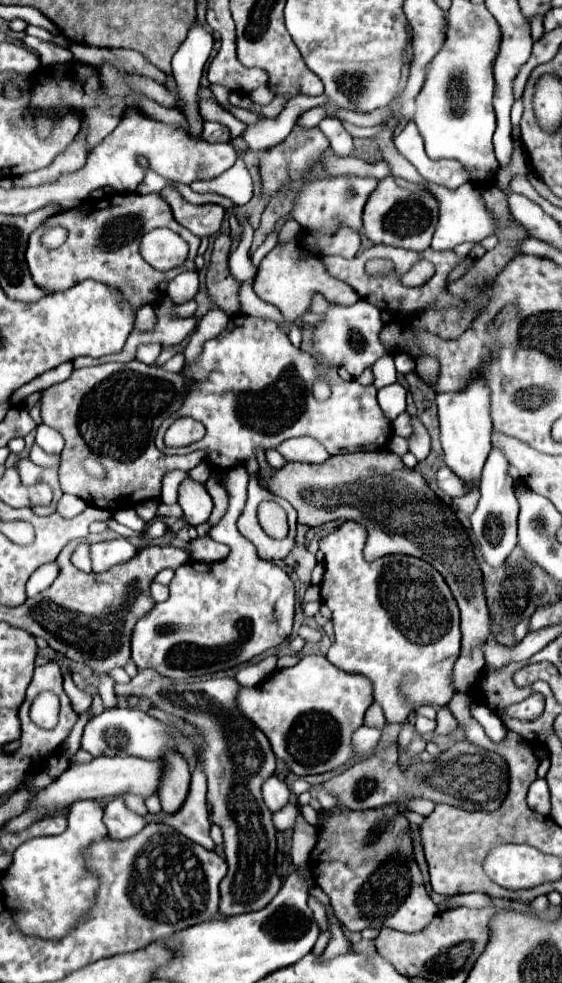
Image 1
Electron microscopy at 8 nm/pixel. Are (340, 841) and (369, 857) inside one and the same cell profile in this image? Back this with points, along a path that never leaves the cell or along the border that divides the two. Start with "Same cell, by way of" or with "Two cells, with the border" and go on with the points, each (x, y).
Same cell, by way of (354, 851)

